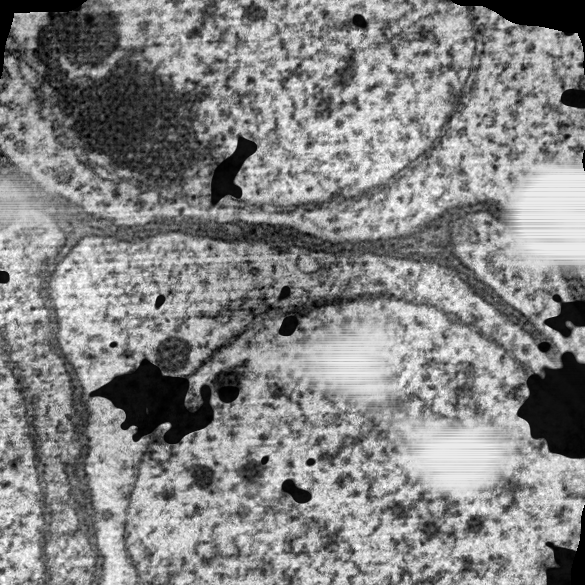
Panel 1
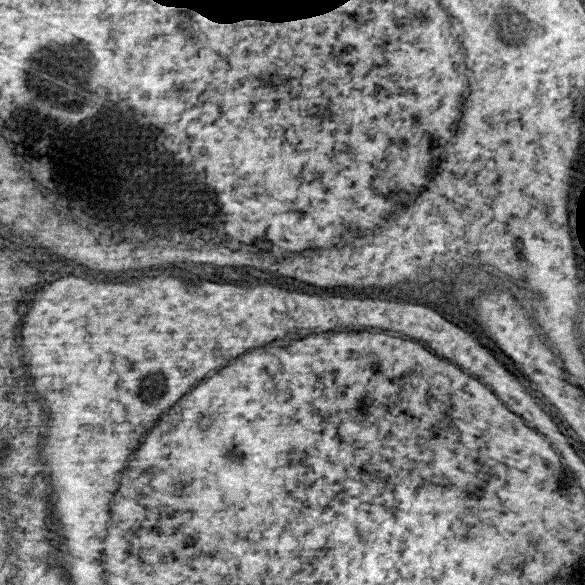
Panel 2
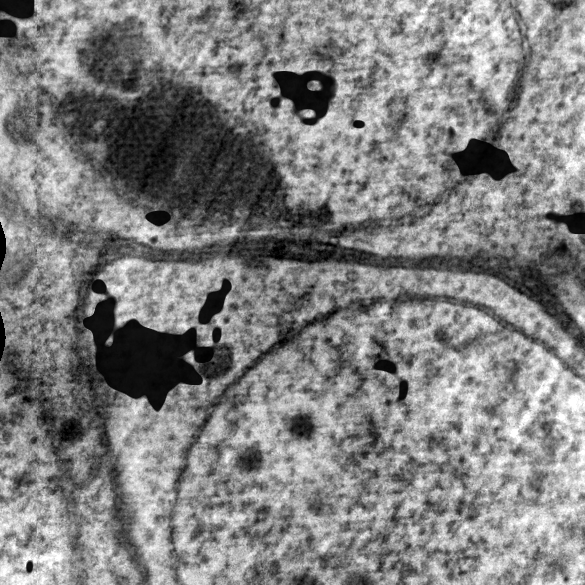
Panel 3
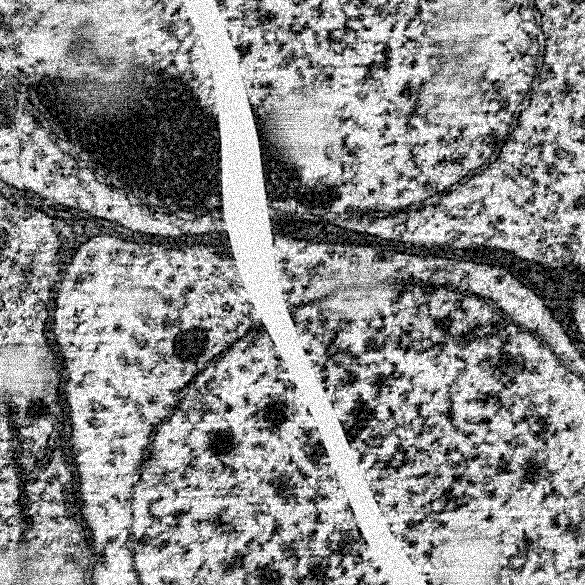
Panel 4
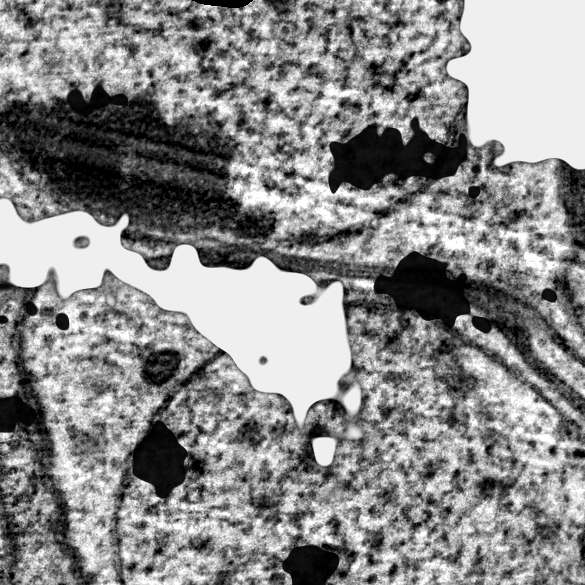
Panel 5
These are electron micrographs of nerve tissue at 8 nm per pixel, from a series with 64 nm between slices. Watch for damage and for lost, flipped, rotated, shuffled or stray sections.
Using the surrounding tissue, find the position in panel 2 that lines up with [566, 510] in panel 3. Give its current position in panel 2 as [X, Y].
[495, 546]

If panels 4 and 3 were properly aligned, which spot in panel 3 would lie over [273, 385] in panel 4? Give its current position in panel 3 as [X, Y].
[300, 396]

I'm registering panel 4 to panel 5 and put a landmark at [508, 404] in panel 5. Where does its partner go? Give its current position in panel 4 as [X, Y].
[555, 392]

